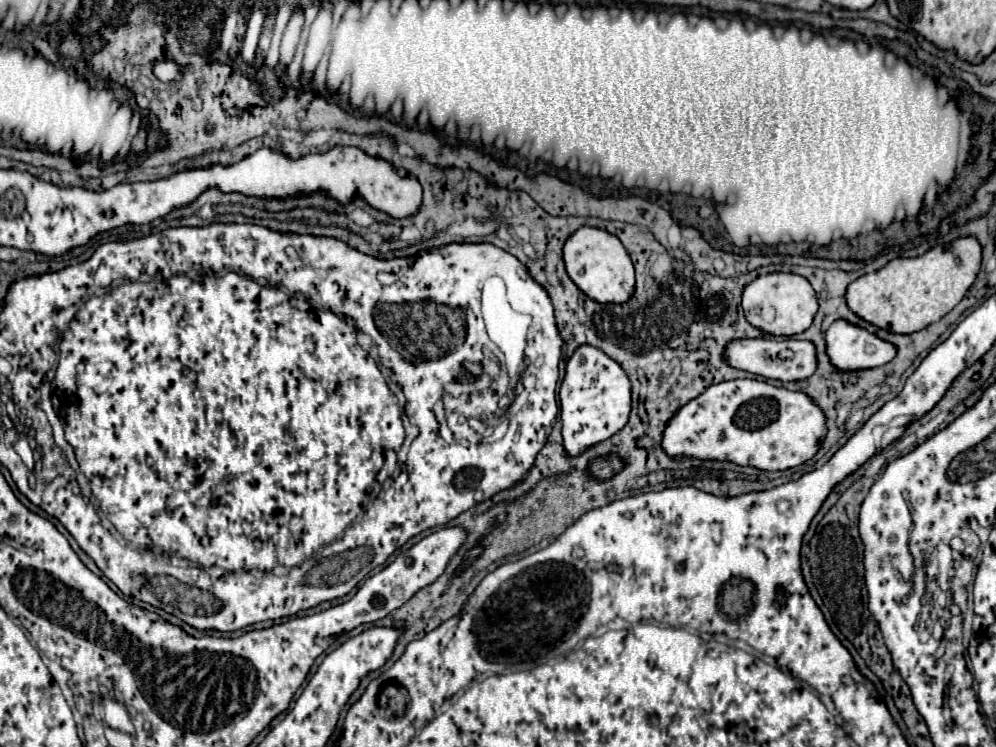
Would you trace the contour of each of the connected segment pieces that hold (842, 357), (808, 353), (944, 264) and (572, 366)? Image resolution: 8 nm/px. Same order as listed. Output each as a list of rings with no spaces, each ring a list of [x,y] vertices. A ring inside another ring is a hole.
[[[836,320],[828,328],[826,352],[840,372],[884,366],[896,356],[896,348],[890,342],[884,342],[864,328],[848,324],[846,320]]]
[[[740,338],[730,340],[724,346],[724,362],[732,368],[758,374],[764,378],[774,378],[782,382],[804,380],[816,370],[816,348],[806,340],[764,340],[764,338]]]
[[[960,238],[948,248],[936,246],[918,258],[896,258],[884,268],[854,280],[848,286],[848,308],[862,320],[892,334],[920,332],[946,316],[972,286],[980,270],[980,244],[976,238]]]
[[[578,346],[566,364],[566,376],[560,384],[562,438],[568,456],[596,446],[624,428],[630,410],[630,380],[626,372],[600,348]]]

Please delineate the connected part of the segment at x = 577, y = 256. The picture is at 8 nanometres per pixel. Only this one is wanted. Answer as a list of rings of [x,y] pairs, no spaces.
[[[592,226],[578,228],[564,244],[564,264],[572,282],[596,302],[626,302],[634,292],[634,266],[622,242]]]

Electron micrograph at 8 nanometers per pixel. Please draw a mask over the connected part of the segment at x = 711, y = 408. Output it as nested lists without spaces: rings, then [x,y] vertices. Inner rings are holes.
[[[730,380],[712,384],[700,396],[684,404],[672,420],[668,420],[662,436],[662,450],[672,460],[718,460],[734,462],[738,466],[754,466],[758,470],[788,470],[810,460],[826,434],[822,410],[802,392],[770,386],[760,380]]]

